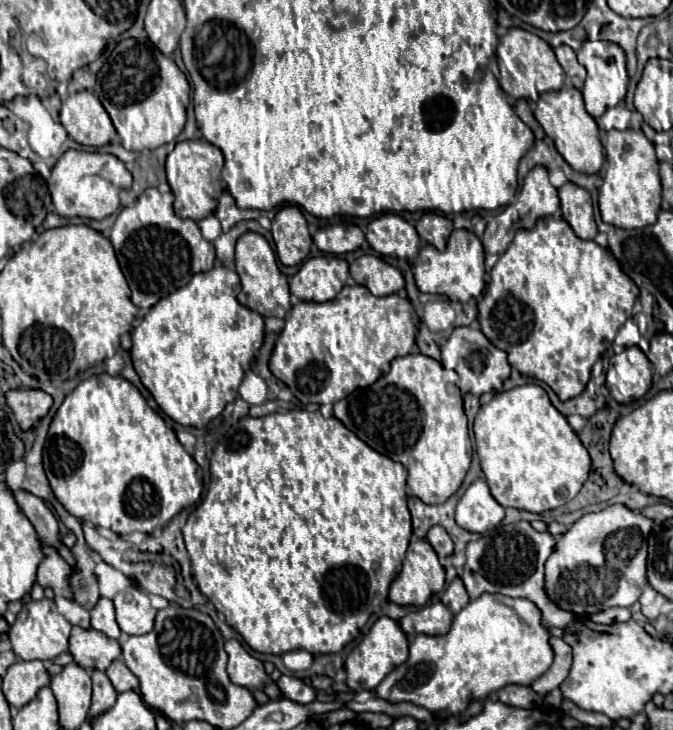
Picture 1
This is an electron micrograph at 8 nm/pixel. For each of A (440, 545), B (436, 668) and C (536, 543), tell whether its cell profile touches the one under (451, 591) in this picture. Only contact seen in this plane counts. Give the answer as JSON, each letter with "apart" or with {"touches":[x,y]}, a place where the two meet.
{"A":"apart","B":{"touches":[463,607]},"C":{"touches":[464,586]}}

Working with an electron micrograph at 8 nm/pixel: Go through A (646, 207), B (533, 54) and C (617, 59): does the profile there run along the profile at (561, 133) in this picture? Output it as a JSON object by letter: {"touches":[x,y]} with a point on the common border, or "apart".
{"A":{"touches":[604,156]},"B":{"touches":[555,90]},"C":{"touches":[586,109]}}

